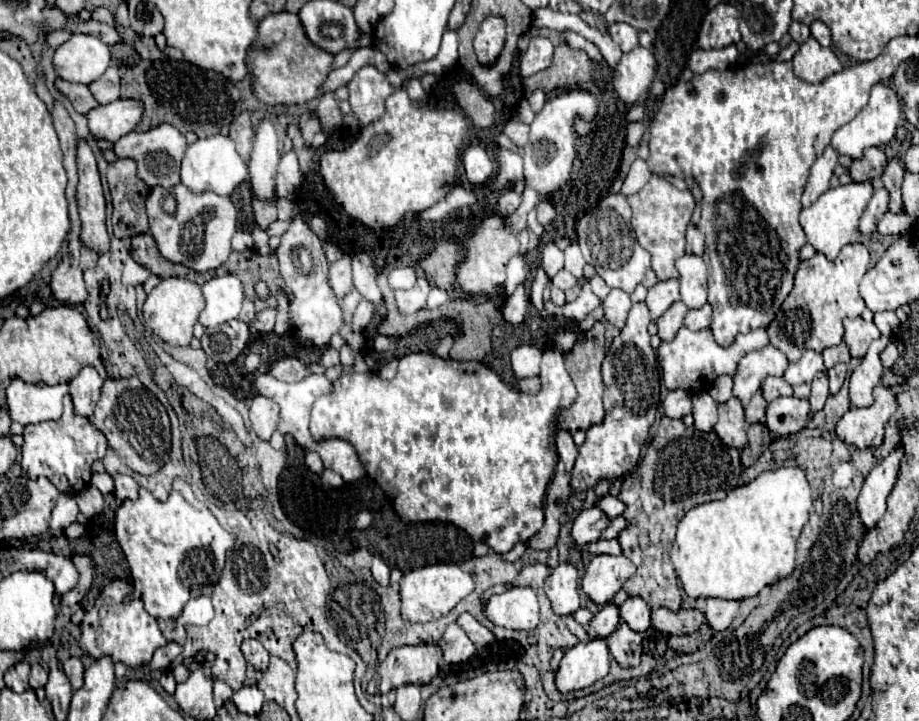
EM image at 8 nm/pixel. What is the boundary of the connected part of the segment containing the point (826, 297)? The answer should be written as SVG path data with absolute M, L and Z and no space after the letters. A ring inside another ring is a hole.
M850 243L850 245L842 247L842 253L834 261L828 261L822 253L816 253L808 261L800 261L798 271L794 275L794 289L790 291L790 295L782 303L780 313L776 315L776 319L770 321L770 325L766 327L770 343L776 349L780 349L788 357L790 363L796 363L806 349L812 349L812 351L820 353L826 347L840 345L842 337L844 337L842 319L844 317L860 317L864 307L866 307L866 303L862 301L862 297L858 293L858 285L860 285L864 273L868 271L868 267L870 267L870 255L868 255L868 249L862 243Z

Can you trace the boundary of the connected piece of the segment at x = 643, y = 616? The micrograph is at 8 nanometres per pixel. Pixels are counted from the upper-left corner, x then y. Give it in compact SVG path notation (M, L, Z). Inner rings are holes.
M628 597L624 605L620 605L620 617L634 631L646 631L650 627L650 607L642 597Z

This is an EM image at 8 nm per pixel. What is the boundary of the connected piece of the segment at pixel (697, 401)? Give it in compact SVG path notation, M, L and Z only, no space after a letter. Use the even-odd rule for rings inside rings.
M696 393L692 397L694 401L694 427L700 429L700 431L712 431L712 427L716 425L718 421L718 409L716 409L716 401L706 393Z

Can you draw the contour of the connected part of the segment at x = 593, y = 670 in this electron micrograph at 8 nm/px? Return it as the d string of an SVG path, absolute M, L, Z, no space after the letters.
M604 639L578 643L566 651L556 673L556 687L560 693L578 691L594 685L606 677L610 669L610 653Z

